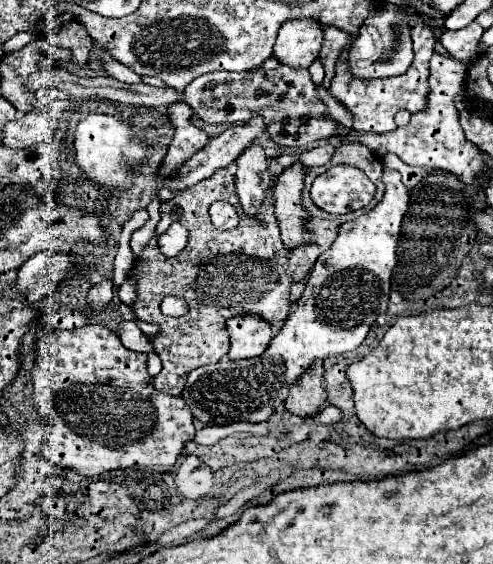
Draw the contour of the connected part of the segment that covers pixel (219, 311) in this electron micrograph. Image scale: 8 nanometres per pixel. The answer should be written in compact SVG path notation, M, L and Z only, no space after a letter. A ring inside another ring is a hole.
M327 163L323 167L305 169L305 179L303 179L305 187L301 191L301 205L311 215L307 233L313 237L313 241L305 245L297 245L293 249L287 249L283 245L281 229L273 211L275 209L273 189L279 175L271 175L271 185L255 217L247 215L241 209L241 203L235 191L235 177L229 167L215 171L209 179L199 181L197 185L177 193L173 199L161 205L161 221L157 223L157 235L163 235L169 229L169 225L173 223L173 217L169 211L179 205L183 209L179 223L189 231L189 241L177 257L165 257L157 245L157 237L153 237L147 243L147 247L141 251L141 257L135 261L137 271L133 271L131 275L131 279L137 283L137 299L133 303L135 315L147 323L159 325L159 333L149 337L151 345L155 347L155 353L161 357L161 363L163 363L161 373L157 377L151 377L151 385L155 389L167 395L181 395L187 383L187 375L193 369L219 363L219 359L229 349L229 339L225 329L227 319L241 317L241 315L255 315L273 327L285 323L291 311L291 293L289 293L291 285L297 281L303 281L311 273L317 257L331 247L339 225L343 221L349 221L361 215L359 211L333 215L313 205L309 197L309 187L313 179L327 169L329 169ZM213 201L227 201L235 205L241 217L235 229L221 231L213 227L207 213ZM259 221L265 221L267 227L265 229L257 227ZM167 295L185 299L189 305L189 311L181 317L165 317L159 311L159 305Z

